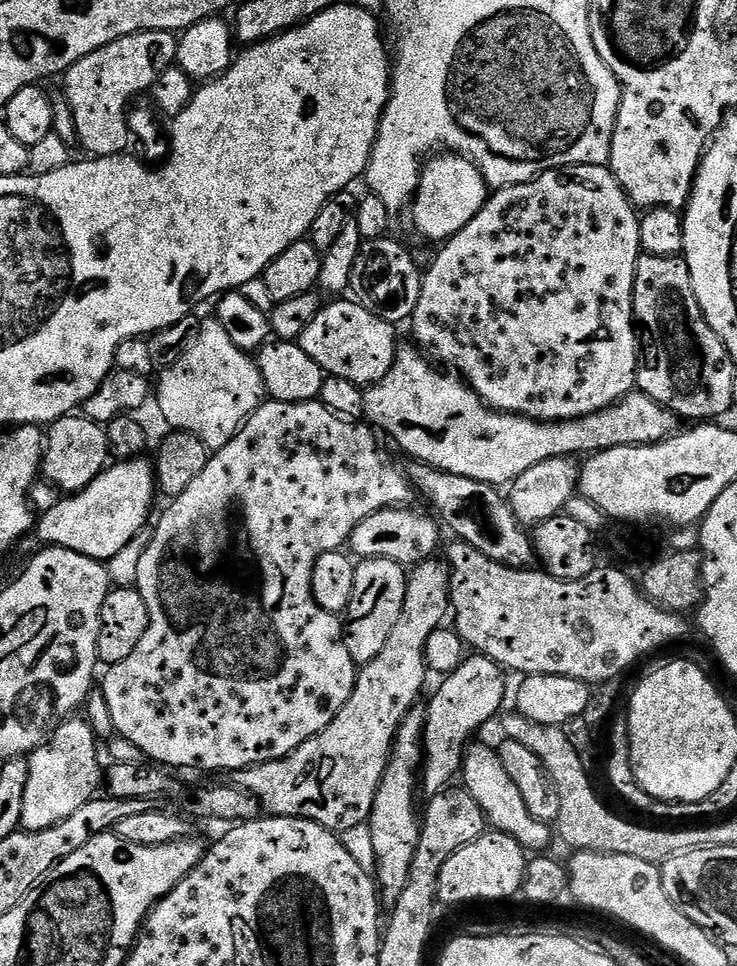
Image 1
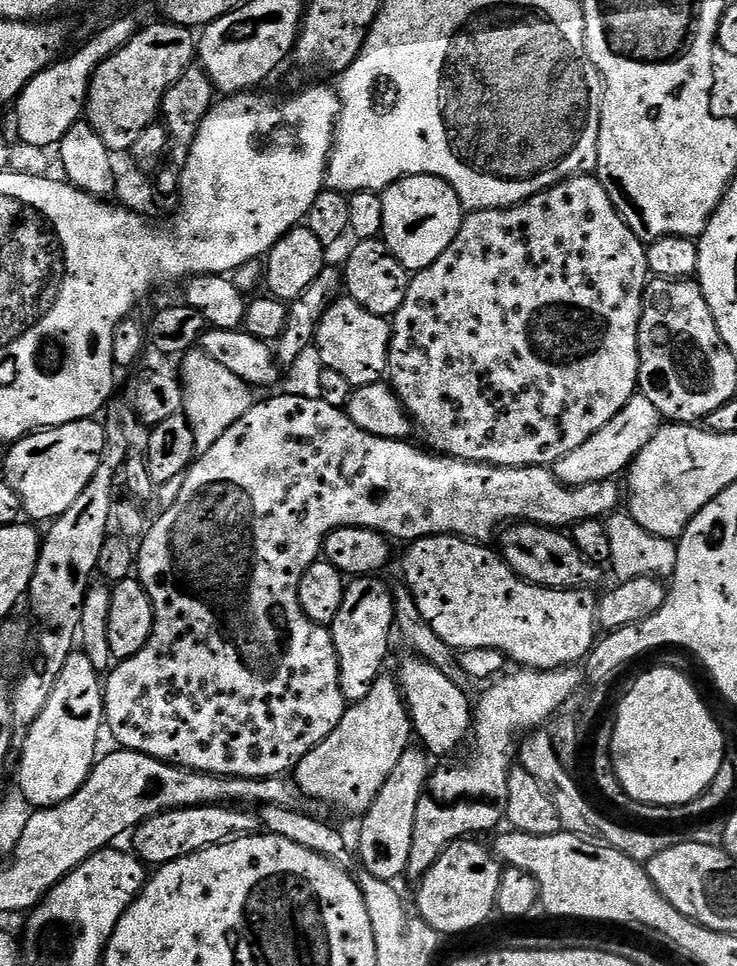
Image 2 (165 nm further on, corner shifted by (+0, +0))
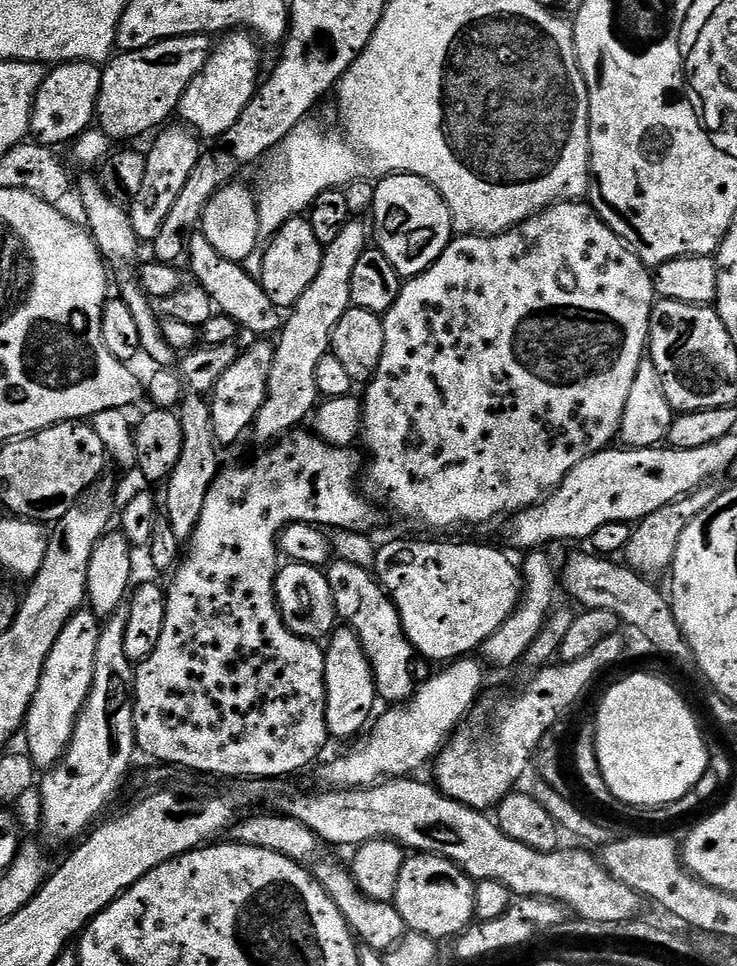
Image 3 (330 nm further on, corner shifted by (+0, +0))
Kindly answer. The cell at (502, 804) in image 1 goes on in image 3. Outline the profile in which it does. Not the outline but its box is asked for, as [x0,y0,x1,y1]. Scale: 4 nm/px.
[326,560,425,706]

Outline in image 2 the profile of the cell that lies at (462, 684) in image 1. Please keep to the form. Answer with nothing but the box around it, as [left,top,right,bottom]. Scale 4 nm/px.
[356,747,432,882]

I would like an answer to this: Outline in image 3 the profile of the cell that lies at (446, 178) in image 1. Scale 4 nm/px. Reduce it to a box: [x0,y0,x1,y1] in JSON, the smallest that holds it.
[370,174,454,278]

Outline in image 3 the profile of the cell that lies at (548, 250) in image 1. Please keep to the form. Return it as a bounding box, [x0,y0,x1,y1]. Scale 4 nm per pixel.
[362,200,657,528]

